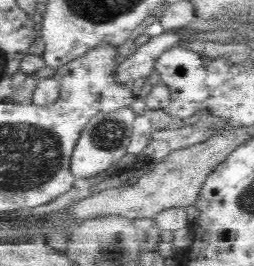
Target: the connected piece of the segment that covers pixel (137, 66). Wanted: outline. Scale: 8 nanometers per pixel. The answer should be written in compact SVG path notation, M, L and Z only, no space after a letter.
M163 32L152 37L147 43L137 47L131 55L127 55L121 63L115 64L112 82L123 87L139 77L149 76L153 72L154 57L164 49L177 45L177 41L183 37L187 37L187 34Z

